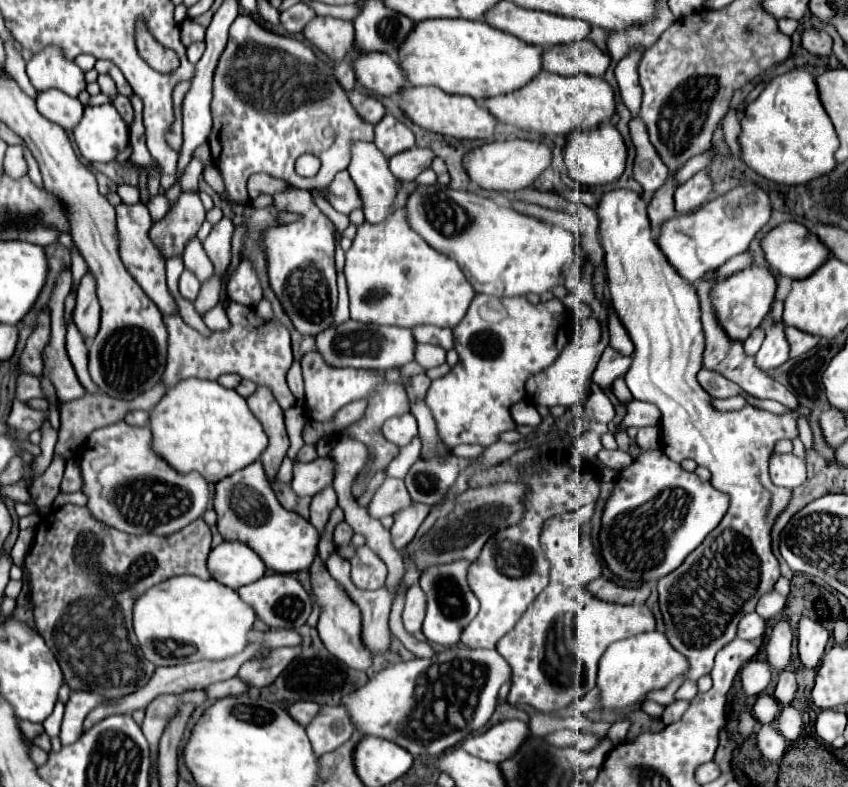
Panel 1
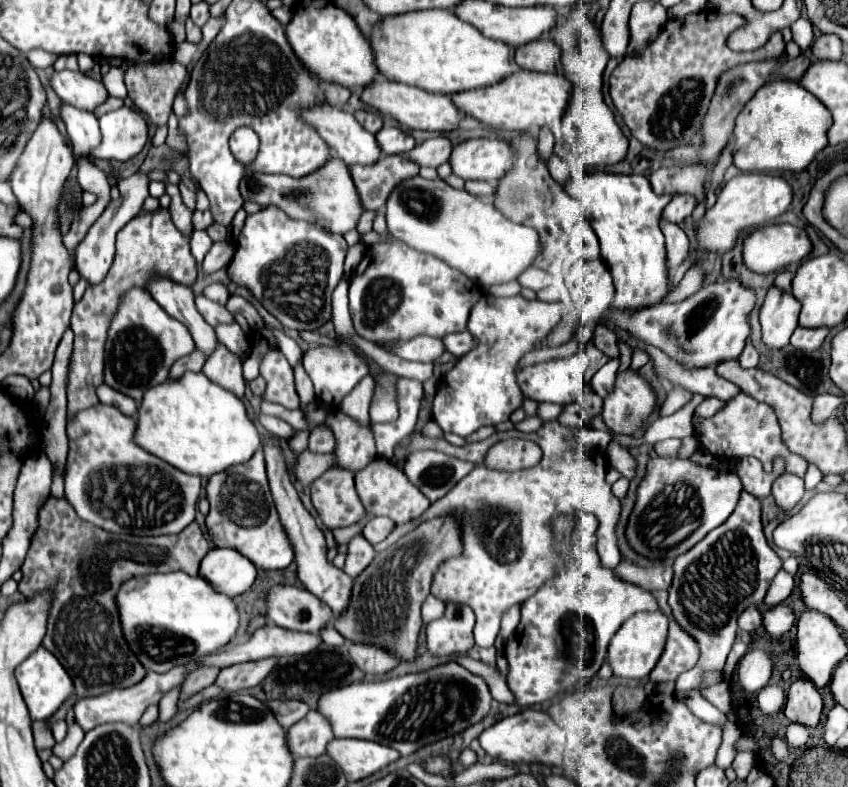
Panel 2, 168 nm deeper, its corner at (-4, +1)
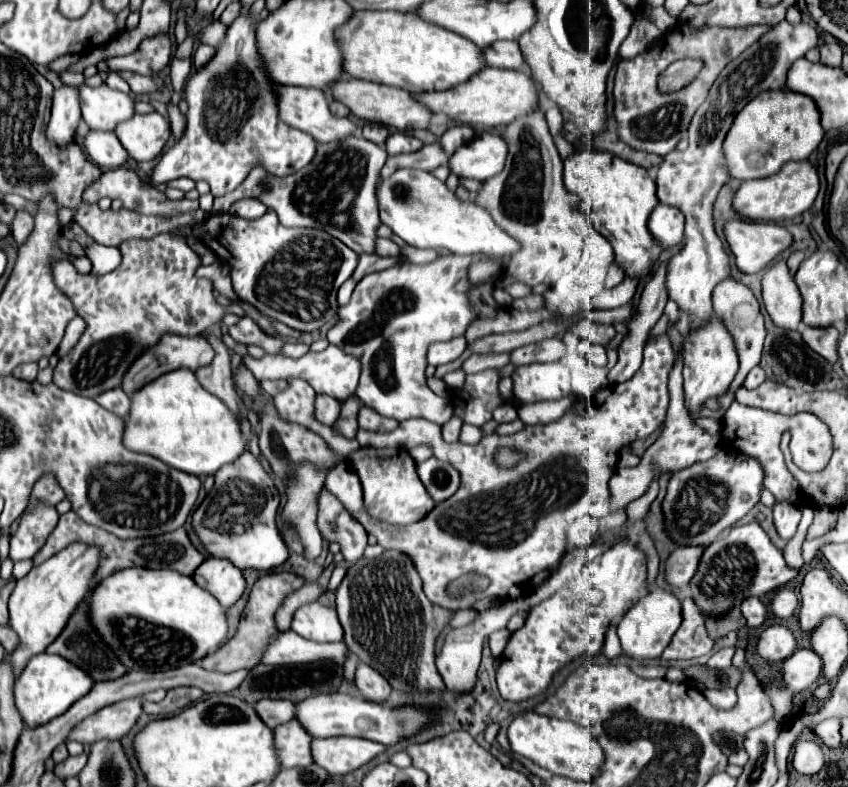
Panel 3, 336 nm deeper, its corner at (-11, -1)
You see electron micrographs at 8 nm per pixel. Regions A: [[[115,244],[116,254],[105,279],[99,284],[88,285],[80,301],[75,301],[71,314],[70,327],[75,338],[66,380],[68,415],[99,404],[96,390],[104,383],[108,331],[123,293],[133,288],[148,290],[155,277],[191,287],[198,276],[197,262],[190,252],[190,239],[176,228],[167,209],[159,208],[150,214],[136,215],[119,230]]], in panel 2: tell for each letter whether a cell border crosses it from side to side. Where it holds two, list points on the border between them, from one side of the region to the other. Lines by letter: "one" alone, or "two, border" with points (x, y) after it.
A: one

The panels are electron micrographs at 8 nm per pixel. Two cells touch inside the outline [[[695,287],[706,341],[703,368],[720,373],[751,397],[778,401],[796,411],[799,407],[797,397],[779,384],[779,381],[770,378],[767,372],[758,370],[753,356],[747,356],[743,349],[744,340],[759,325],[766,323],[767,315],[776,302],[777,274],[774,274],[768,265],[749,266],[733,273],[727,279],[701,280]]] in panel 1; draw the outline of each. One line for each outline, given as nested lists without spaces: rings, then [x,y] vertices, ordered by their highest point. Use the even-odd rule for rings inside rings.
[[[768,265],[749,266],[713,285],[711,293],[713,307],[728,337],[744,342],[754,329],[766,323],[767,315],[777,299],[776,290],[778,290],[777,274],[774,274]]]
[[[719,279],[701,280],[695,284],[697,298],[701,309],[701,322],[706,341],[703,354],[703,368],[720,373],[720,375],[726,377],[726,379],[736,383],[736,385],[751,397],[778,401],[783,403],[785,407],[796,411],[799,407],[797,397],[794,396],[790,390],[786,389],[786,387],[783,387],[782,384],[779,384],[779,381],[770,378],[767,372],[758,370],[758,366],[755,365],[755,359],[753,356],[747,356],[747,354],[745,354],[743,341],[728,337],[728,334],[721,326],[713,307],[713,301],[711,300],[713,285],[716,285],[716,283],[719,283]]]

